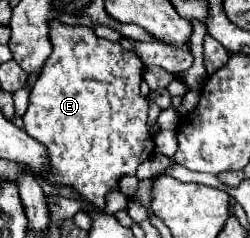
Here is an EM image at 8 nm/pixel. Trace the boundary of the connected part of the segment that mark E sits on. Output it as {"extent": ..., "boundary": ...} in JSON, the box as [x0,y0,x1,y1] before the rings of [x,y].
{"extent":[24,19,154,207],"boundary":[[[52,19],[50,23],[50,43],[52,43],[52,55],[48,57],[48,63],[44,65],[44,71],[40,73],[36,85],[32,87],[32,93],[30,93],[30,105],[28,105],[28,111],[24,115],[24,131],[34,137],[36,141],[44,143],[48,147],[48,157],[50,157],[50,165],[52,165],[52,179],[50,183],[52,185],[66,185],[66,187],[72,187],[76,193],[80,193],[84,199],[88,199],[92,205],[96,207],[104,207],[106,203],[106,193],[112,191],[112,189],[118,189],[118,177],[122,175],[134,175],[136,173],[136,167],[146,161],[152,153],[154,153],[154,141],[152,141],[152,135],[148,131],[148,99],[140,93],[140,81],[142,81],[142,71],[144,71],[144,63],[140,61],[140,57],[130,51],[130,49],[124,49],[120,43],[114,43],[114,41],[108,41],[108,39],[102,39],[94,33],[94,27],[84,27],[84,25],[66,25],[58,19]]]}

